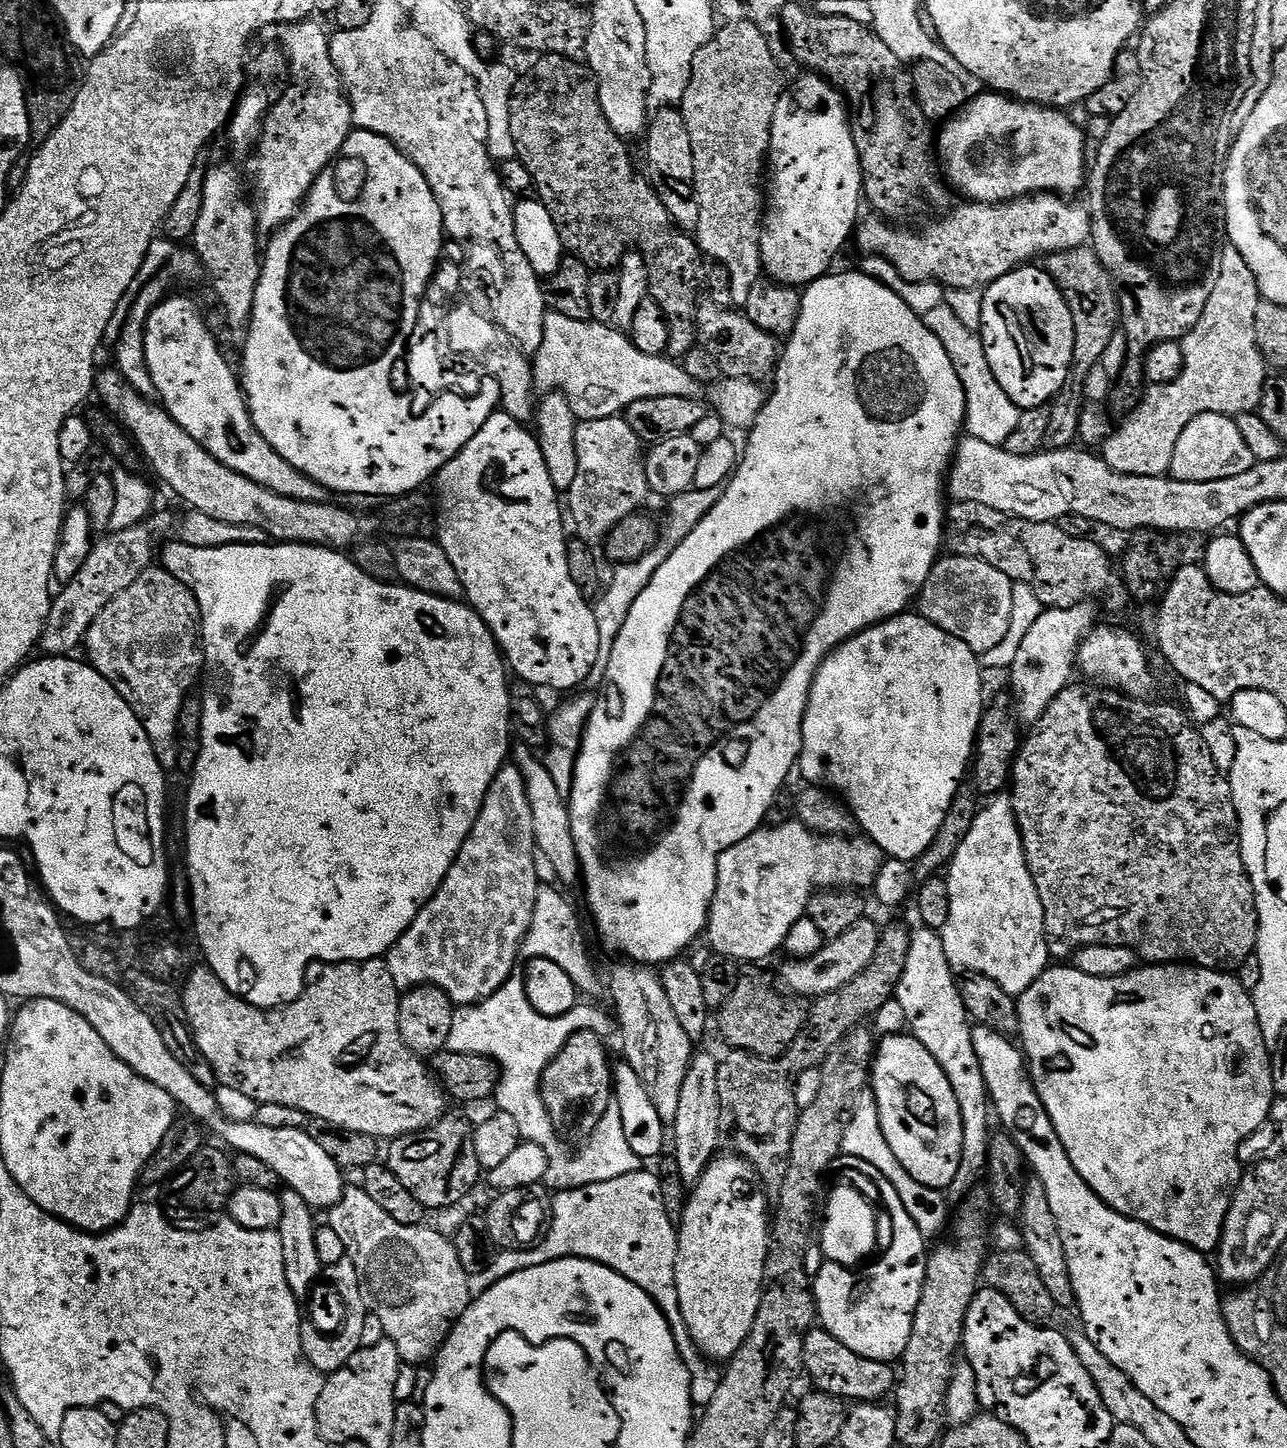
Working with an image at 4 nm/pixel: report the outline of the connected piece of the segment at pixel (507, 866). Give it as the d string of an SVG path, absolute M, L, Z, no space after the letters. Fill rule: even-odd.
M505 766L494 778L478 822L474 822L474 830L470 830L442 886L404 931L399 942L386 953L386 963L396 987L401 990L425 986L440 988L457 1006L479 1004L493 996L517 971L516 959L521 959L524 937L531 930L532 921L537 919L536 899L542 885L535 874L536 849L534 810L530 810L526 782L518 769Z

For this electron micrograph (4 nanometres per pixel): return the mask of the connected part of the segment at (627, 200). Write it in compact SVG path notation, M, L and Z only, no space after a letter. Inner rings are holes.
M544 54L539 57L540 60L537 62L536 65L533 66L532 69L529 70L528 73L525 74L524 77L521 78L520 81L517 82L516 85L513 86L513 88L510 88L510 96L512 92L512 97L510 97L510 134L514 134L514 146L516 147L516 159L520 160L522 162L522 166L526 166L526 170L530 170L530 178L534 178L534 192L535 195L538 197L541 204L544 204L546 206L546 210L550 210L550 218L556 223L558 226L558 234L562 238L562 242L564 243L565 249L571 255L574 255L580 259L581 262L585 264L585 266L588 267L589 270L596 270L601 267L600 264L600 252L617 252L617 254L623 254L629 249L631 249L633 246L635 248L635 251L640 252L644 255L644 261L646 262L646 270L648 271L648 294L651 299L656 300L658 306L661 307L661 310L664 311L664 316L668 322L668 328L669 328L669 344L667 349L667 355L671 357L671 359L680 362L683 361L684 357L686 357L692 350L694 350L696 347L698 347L698 329L696 327L696 315L699 314L701 307L702 307L702 299L700 300L700 288L702 292L702 285L705 283L706 280L706 260L705 257L702 255L700 251L700 247L697 244L697 241L693 239L691 235L685 229L678 227L678 225L670 218L670 214L666 210L666 206L662 206L662 202L658 198L658 194L654 191L652 188L651 183L643 175L640 176L638 173L636 173L636 168L634 165L632 165L632 160L630 157L628 157L628 148L625 143L625 141L621 138L620 135L616 133L610 126L610 122L606 122L606 114L602 110L602 106L600 105L600 96L598 93L596 93L596 81L592 79L587 67L579 59L570 57L570 56L553 56L551 54Z

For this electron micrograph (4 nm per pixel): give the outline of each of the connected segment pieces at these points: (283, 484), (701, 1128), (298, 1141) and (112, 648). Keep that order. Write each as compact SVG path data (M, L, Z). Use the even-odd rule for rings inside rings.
M169 295L162 303L152 310L148 325L145 330L146 364L149 366L150 377L157 388L159 403L172 415L192 438L197 440L222 466L250 478L250 482L258 482L266 490L270 490L279 496L305 500L319 504L329 499L330 493L326 486L314 482L302 470L290 466L266 438L254 426L252 415L248 409L248 397L244 395L241 381L232 373L228 365L229 357L217 344L212 332L208 329L208 321L205 313L188 296Z
M697 1051L692 1057L692 1065L686 1074L686 1082L682 1086L682 1098L678 1104L678 1114L676 1123L670 1128L670 1148L678 1162L678 1168L681 1170L681 1178L685 1185L695 1186L702 1178L709 1162L716 1159L718 1149L716 1147L722 1144L722 1102L718 1098L718 1070L720 1065L717 1057L712 1057L708 1052Z
M228 1122L223 1126L220 1136L233 1153L251 1154L261 1162L266 1162L266 1166L270 1166L274 1169L274 1174L278 1174L281 1185L302 1194L302 1198L312 1209L333 1208L343 1198L346 1187L345 1173L334 1162L334 1158L330 1158L330 1154L325 1154L318 1147L318 1142L314 1142L314 1138L310 1138L305 1129L270 1130L270 1126L262 1126L255 1122Z
M153 566L144 572L114 602L107 604L94 618L86 637L87 663L102 673L116 688L123 689L126 699L142 722L156 751L158 762L165 770L175 769L180 762L180 711L188 699L196 679L201 679L204 667L204 626L200 622L200 607L191 587L163 567Z

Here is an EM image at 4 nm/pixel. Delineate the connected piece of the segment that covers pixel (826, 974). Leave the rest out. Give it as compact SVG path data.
M871 918L860 920L854 926L850 926L850 930L846 930L846 934L842 934L837 940L827 941L824 948L818 950L818 954L805 960L789 959L788 964L784 964L780 968L781 982L779 981L779 983L789 993L805 998L819 998L830 994L834 990L846 986L846 982L858 978L858 974L862 974L862 970L866 970L866 966L870 966L870 962L878 950L880 933L881 929L876 928L876 924Z

